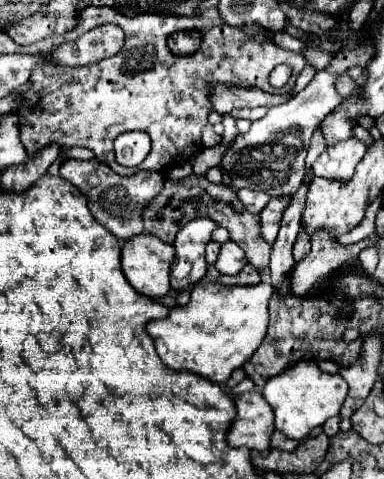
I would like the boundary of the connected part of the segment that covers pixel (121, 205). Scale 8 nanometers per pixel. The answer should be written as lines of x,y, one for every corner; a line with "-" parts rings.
64,159
60,173
64,179
68,179
70,183
74,183
76,187
80,187
80,191
84,191
88,203
90,203
90,211
92,215
110,231
114,231
118,235
120,241
130,239
132,235
138,235
144,231
142,225
142,207
146,205
146,201
154,199
160,189
162,189
162,173
158,171
138,171
136,175
130,177
122,177
116,175
116,171
112,171
108,165
92,159
92,161
80,161
80,159

